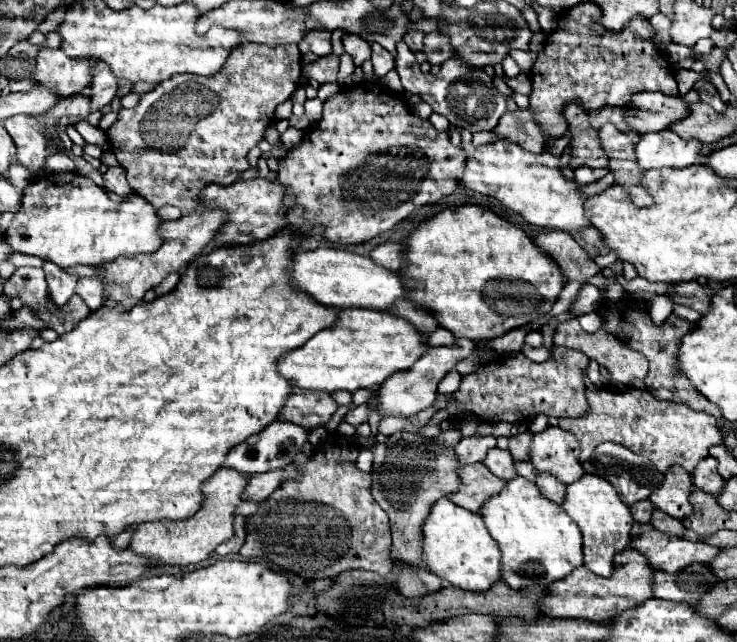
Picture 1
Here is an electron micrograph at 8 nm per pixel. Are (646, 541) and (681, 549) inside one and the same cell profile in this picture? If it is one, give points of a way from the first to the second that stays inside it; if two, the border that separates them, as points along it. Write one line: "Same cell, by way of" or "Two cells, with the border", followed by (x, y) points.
Same cell, by way of (661, 556)

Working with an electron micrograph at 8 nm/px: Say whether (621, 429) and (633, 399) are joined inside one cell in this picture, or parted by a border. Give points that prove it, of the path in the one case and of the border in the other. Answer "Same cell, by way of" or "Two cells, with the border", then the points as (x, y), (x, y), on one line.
Same cell, by way of (630, 414)

